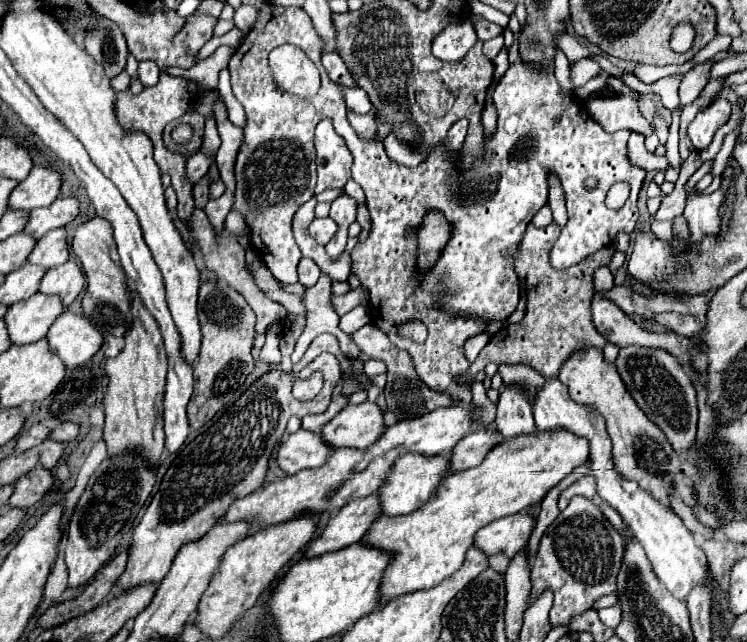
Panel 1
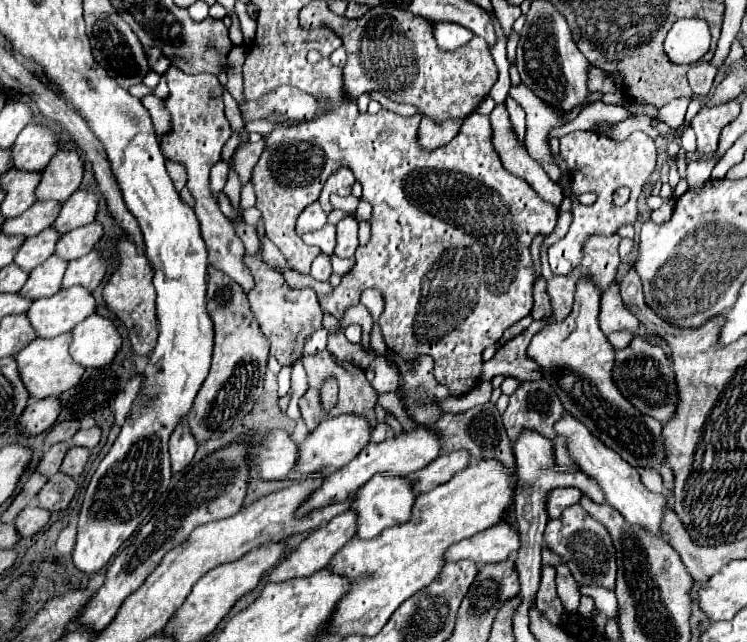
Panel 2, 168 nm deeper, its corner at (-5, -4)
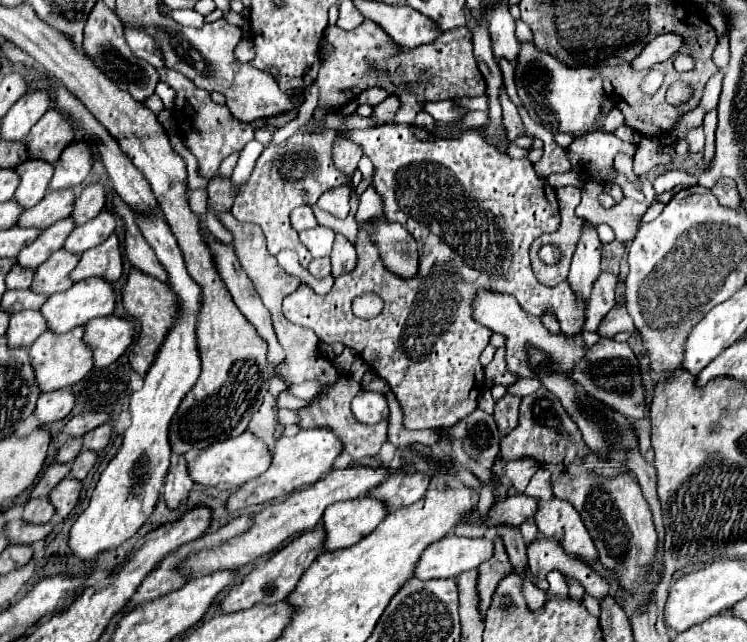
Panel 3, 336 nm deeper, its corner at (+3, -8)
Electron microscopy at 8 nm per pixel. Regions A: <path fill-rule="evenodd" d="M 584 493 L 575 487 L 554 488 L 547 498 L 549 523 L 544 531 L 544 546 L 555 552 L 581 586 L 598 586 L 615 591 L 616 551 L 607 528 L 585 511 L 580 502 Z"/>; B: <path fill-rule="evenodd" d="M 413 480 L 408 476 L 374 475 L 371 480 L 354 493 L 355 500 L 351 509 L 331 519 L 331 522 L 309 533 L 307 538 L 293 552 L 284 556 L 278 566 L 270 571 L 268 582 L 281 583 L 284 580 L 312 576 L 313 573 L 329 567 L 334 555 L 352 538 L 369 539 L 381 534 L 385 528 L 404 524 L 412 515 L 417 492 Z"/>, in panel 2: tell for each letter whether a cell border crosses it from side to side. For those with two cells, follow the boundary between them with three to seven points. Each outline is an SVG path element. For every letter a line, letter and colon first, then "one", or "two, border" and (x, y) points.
A: two, border (577, 503), (569, 505), (558, 517), (549, 519)
B: two, border (351, 509), (357, 514), (357, 536)

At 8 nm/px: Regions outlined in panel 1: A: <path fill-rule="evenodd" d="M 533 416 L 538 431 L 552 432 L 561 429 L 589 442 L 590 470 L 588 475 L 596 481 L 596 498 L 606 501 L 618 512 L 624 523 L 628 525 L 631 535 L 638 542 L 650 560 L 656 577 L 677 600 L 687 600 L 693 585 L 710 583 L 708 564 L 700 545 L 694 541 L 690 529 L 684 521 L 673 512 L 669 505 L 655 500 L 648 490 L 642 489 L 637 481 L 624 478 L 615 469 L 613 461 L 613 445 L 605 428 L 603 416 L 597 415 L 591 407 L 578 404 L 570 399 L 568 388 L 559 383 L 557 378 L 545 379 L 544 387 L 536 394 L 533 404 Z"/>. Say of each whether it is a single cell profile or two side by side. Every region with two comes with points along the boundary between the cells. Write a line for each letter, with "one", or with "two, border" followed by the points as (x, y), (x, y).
A: one

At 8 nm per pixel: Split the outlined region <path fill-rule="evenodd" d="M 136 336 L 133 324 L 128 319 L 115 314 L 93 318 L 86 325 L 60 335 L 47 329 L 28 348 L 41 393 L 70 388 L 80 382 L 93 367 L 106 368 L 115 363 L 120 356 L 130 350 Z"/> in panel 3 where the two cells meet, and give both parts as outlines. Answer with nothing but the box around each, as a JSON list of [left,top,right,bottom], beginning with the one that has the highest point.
[[84,314,137,368],[28,325,94,393]]

